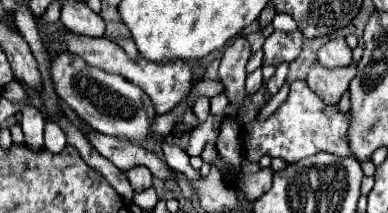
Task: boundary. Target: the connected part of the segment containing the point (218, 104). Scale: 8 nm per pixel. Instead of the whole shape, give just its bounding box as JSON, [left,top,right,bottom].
[210,93,228,122]

